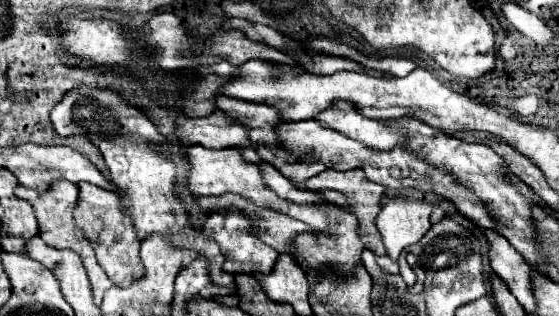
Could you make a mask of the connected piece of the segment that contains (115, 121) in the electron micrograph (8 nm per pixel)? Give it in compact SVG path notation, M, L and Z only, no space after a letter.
M79 86L71 92L67 92L67 96L63 96L63 100L59 104L53 106L51 110L51 122L53 128L59 136L85 136L89 142L93 142L107 164L111 182L117 184L119 188L125 190L127 198L123 200L123 204L127 206L127 212L131 214L135 228L137 228L137 238L143 240L153 232L161 232L171 236L171 244L179 246L179 248L195 248L201 254L211 256L211 278L215 280L215 284L223 284L223 286L235 286L235 280L231 274L223 272L223 262L225 256L219 250L219 244L215 244L213 240L205 240L205 234L201 228L197 226L189 226L189 212L185 210L185 204L181 202L181 198L177 194L173 194L175 190L175 166L171 162L171 158L167 156L167 146L169 142L159 136L159 140L149 140L133 130L125 130L121 126L121 120L117 118L117 114L107 106L101 104L97 100L99 88L91 88L91 86Z

